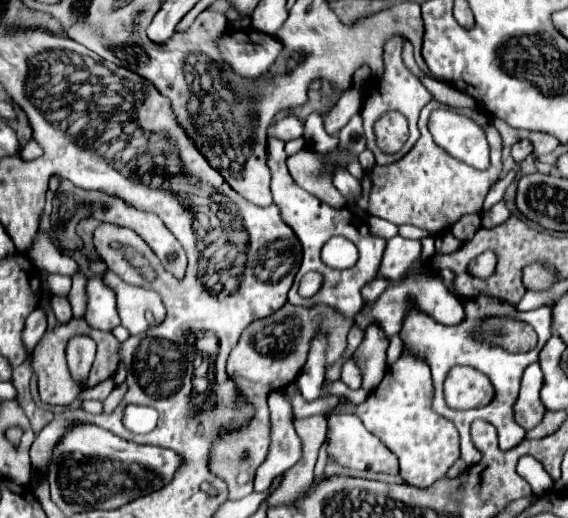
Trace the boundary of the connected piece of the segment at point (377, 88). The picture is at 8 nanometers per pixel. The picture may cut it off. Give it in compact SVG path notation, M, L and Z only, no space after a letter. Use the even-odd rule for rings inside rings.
M392 37L388 43L386 43L386 47L384 47L384 77L382 77L382 81L378 83L378 85L374 85L370 91L368 91L368 97L366 97L366 101L364 101L364 107L362 107L362 119L364 119L364 131L366 131L366 139L368 139L368 149L376 155L376 163L378 165L388 165L388 163L392 163L392 161L398 161L400 157L404 157L410 149L412 149L412 145L416 143L416 139L418 139L418 127L416 127L416 123L418 123L418 115L420 115L420 109L432 99L432 95L426 91L426 87L404 67L404 63L402 63L402 57L400 57L400 51L402 51L402 39L400 37ZM388 111L398 111L398 113L402 113L406 119L408 119L408 125L410 125L410 137L408 137L408 141L406 141L406 145L398 151L398 153L382 153L380 149L378 149L378 145L376 145L376 135L374 135L374 123L384 115L384 113L388 113Z

